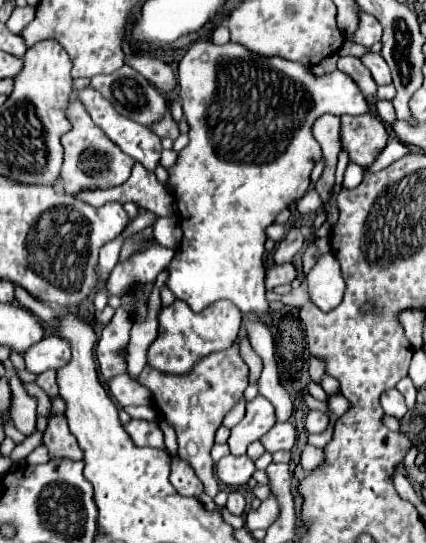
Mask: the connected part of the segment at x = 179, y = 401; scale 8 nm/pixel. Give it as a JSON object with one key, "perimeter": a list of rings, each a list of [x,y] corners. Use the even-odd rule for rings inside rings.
{"perimeter":[[[246,313],[244,323],[240,325],[240,335],[232,343],[232,347],[208,355],[206,359],[202,359],[202,363],[198,363],[198,367],[194,367],[190,375],[174,377],[146,367],[138,377],[138,381],[150,389],[160,415],[174,427],[180,459],[184,459],[194,469],[196,477],[204,483],[204,491],[210,497],[216,497],[216,493],[220,491],[218,479],[214,477],[214,461],[210,457],[216,429],[222,425],[224,415],[242,399],[242,393],[248,387],[248,365],[240,355],[240,341],[248,337],[246,321],[260,323],[252,313]]]}

